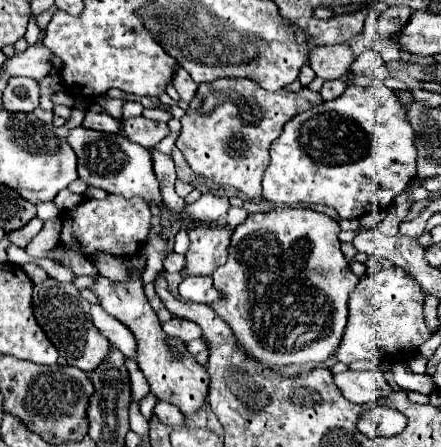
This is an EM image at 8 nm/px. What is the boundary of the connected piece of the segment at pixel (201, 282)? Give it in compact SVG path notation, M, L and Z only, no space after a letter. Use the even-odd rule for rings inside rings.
M186 276L184 282L180 284L180 296L190 302L200 302L200 304L212 304L220 300L220 292L214 288L210 276Z

